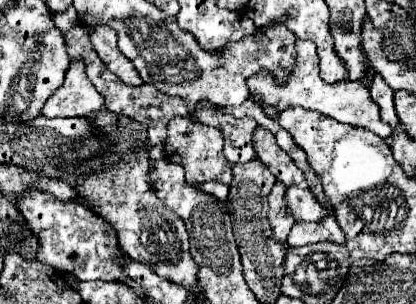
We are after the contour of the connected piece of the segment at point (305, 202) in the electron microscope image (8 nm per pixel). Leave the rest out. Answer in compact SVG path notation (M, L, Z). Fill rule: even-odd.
M306 182L294 184L286 190L286 208L294 220L306 220L306 222L318 222L320 218L330 214L330 210L324 210L316 202Z

